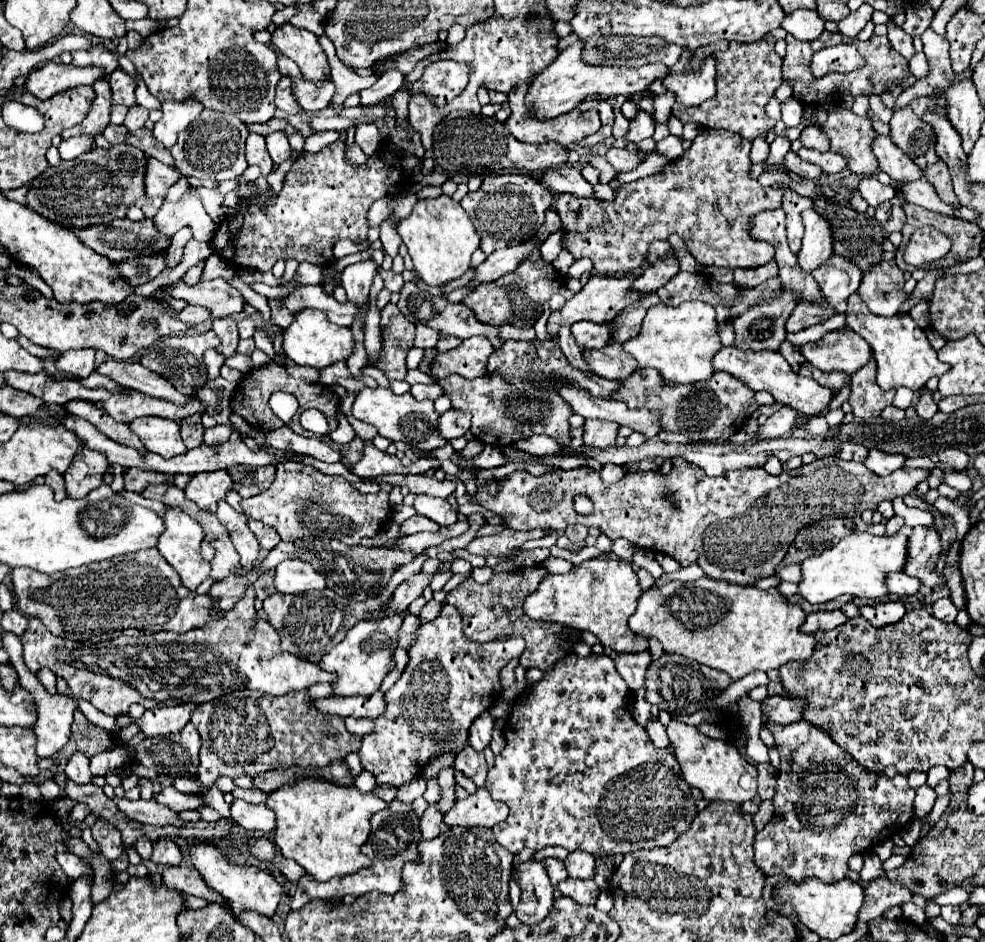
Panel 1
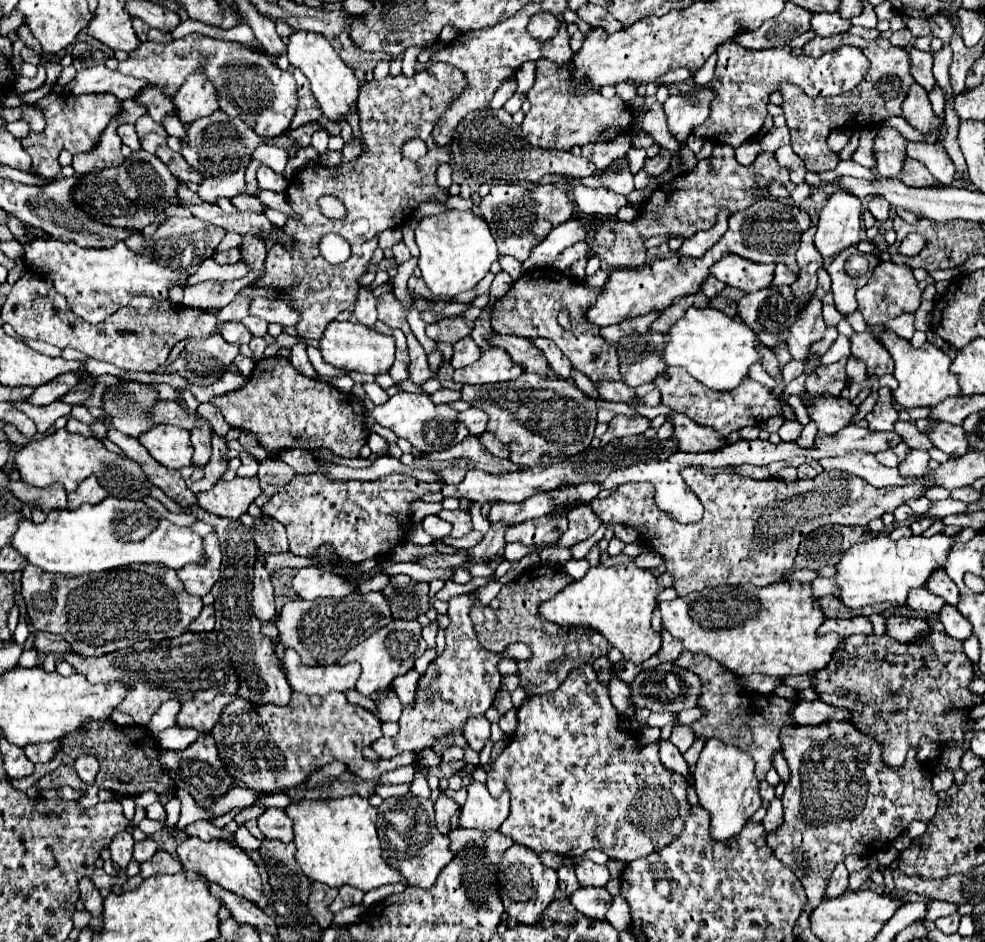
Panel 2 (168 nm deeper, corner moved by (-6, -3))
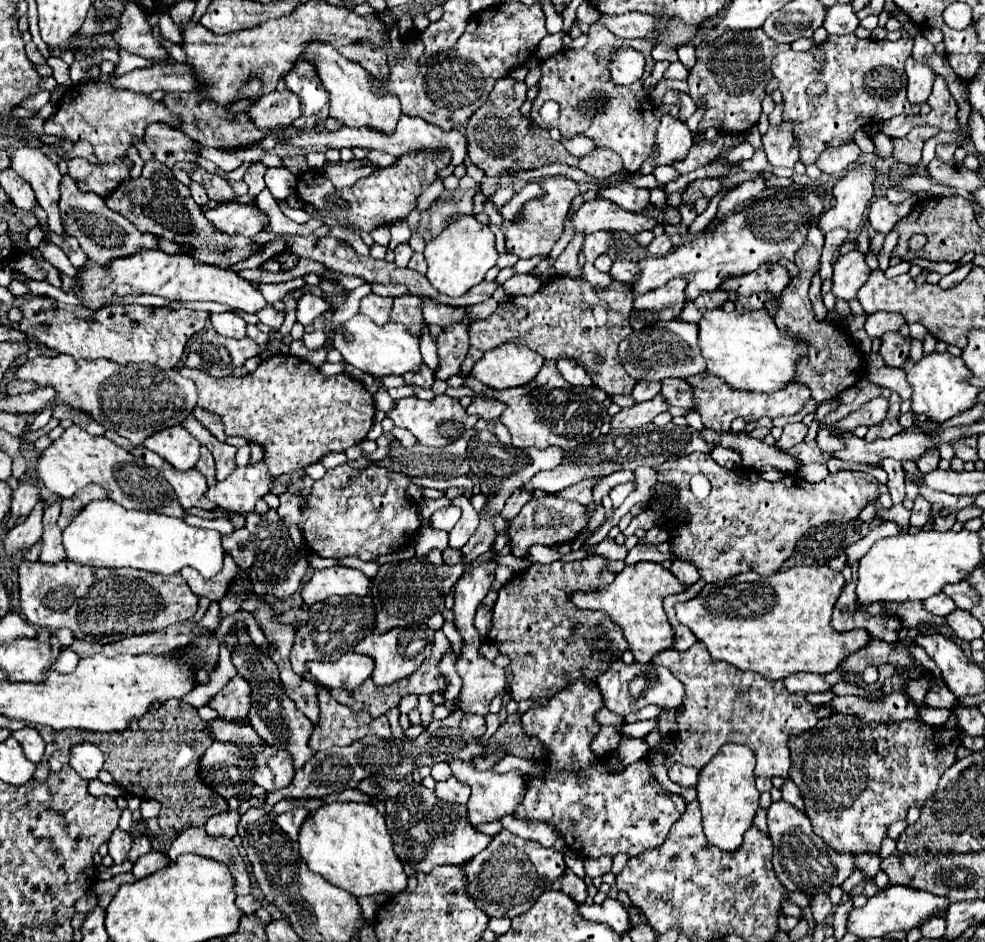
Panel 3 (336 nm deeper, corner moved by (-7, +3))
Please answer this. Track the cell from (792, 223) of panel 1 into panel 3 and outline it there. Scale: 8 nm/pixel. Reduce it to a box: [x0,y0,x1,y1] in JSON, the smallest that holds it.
[775,226,865,402]

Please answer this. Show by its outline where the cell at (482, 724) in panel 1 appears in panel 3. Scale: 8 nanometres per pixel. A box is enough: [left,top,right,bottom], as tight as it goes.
[461,714,485,738]

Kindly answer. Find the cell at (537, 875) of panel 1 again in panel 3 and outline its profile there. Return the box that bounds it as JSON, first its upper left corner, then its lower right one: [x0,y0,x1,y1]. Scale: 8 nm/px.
[463,830,565,918]

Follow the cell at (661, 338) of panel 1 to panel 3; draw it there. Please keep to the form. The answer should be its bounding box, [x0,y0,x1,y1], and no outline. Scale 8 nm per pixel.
[699,310,807,392]

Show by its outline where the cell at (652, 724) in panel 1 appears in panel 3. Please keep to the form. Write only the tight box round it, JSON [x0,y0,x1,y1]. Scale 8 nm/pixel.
[669,764,699,788]

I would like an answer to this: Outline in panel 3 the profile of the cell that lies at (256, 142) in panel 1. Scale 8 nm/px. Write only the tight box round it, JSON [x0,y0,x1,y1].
[265,168,297,200]

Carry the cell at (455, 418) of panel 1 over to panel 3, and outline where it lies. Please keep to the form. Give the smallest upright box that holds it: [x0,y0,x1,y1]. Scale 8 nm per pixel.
[467,396,505,422]

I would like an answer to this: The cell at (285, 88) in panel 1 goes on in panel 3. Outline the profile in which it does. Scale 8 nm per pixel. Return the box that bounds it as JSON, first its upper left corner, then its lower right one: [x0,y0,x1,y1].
[285,60,327,130]

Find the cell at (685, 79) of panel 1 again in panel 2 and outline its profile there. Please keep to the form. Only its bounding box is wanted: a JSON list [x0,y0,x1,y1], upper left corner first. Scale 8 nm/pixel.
[664,86,718,142]

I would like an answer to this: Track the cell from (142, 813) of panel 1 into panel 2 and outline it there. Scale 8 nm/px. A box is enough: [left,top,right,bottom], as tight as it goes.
[184,820,234,840]

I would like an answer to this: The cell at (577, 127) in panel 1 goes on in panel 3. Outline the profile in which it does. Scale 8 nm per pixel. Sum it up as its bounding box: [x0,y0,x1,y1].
[531,22,659,172]

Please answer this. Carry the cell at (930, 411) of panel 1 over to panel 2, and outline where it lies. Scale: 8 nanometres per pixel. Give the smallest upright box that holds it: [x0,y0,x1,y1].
[916,418,968,456]

